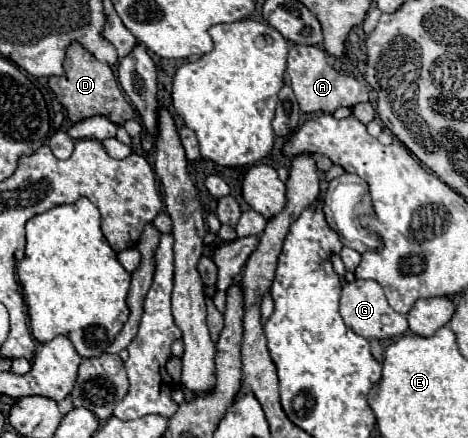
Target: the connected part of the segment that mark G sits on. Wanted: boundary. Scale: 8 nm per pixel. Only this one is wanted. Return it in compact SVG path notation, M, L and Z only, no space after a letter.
M353 280L347 282L343 286L341 292L341 302L339 302L339 312L343 316L343 322L357 332L359 336L367 338L367 340L383 340L383 338L393 338L393 336L401 336L405 332L409 332L409 324L407 324L407 316L395 312L383 294L383 288L375 282L375 280Z

